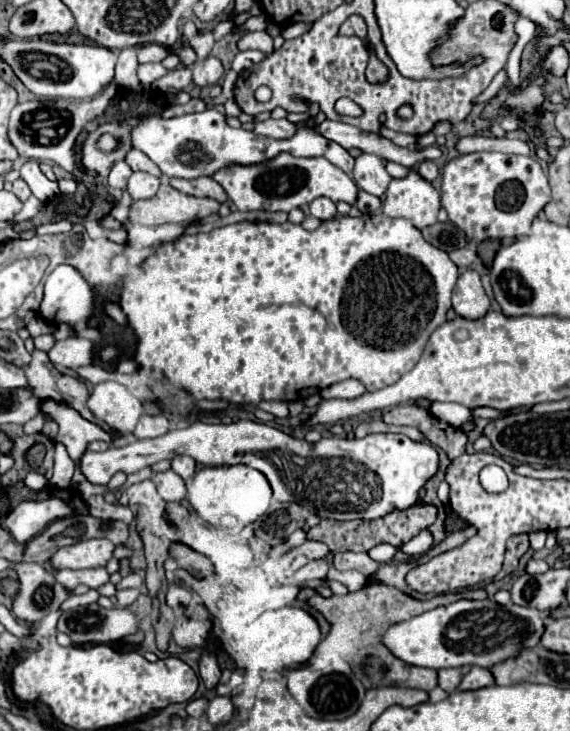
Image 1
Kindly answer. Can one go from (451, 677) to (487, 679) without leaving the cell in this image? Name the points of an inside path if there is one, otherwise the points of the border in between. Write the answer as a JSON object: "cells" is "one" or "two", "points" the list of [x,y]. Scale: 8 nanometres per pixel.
{"cells":"two","points":[[458,691],[459,684],[461,683],[463,676],[465,676],[466,673],[468,673],[469,668]]}

